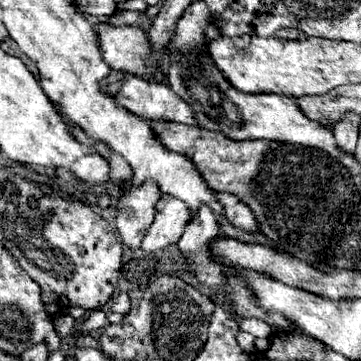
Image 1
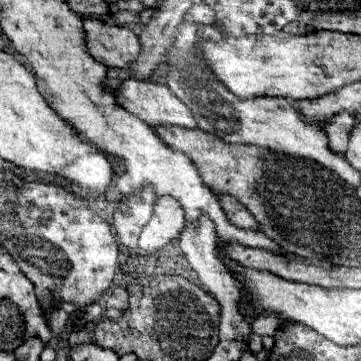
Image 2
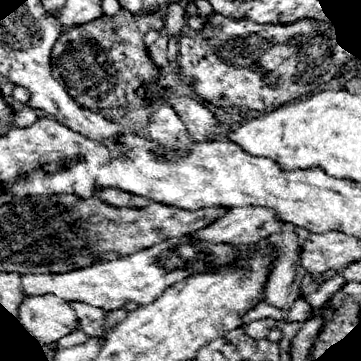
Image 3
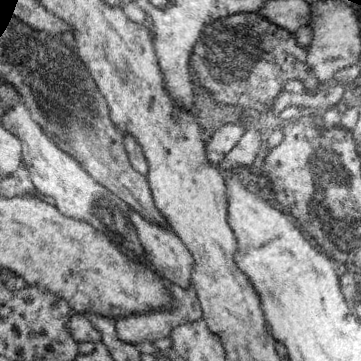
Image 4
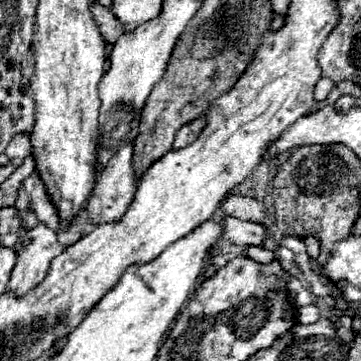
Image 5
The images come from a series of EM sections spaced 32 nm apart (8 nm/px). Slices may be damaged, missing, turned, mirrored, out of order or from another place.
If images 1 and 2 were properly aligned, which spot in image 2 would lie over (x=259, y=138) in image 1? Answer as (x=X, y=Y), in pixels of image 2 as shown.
(x=251, y=142)

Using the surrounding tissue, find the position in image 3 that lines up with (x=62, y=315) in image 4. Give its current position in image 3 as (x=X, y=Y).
(x=237, y=339)

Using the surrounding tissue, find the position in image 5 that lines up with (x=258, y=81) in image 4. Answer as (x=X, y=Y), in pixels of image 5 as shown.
(x=305, y=210)

